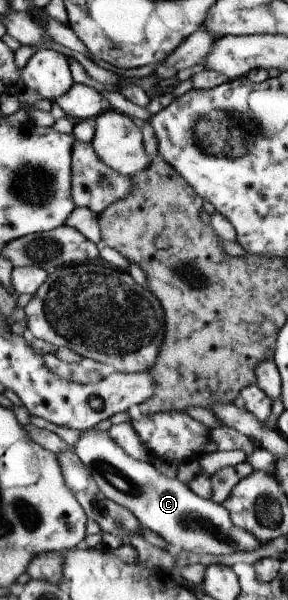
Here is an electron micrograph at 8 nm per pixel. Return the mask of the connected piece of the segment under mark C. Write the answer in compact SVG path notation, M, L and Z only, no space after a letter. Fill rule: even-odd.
M84 430L74 450L100 491L129 509L144 527L163 538L171 551L185 550L221 557L235 551L256 550L263 545L253 533L234 525L225 506L199 497L179 479L162 475L153 463L134 459L108 431Z

